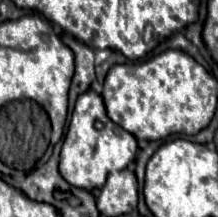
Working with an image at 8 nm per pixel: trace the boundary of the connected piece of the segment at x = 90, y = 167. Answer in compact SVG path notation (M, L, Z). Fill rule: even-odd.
M89 89L87 93L81 93L75 103L71 123L67 127L67 135L61 149L59 173L69 185L93 191L105 185L105 179L109 173L125 169L135 159L137 149L139 147L135 137L107 117L101 95Z

